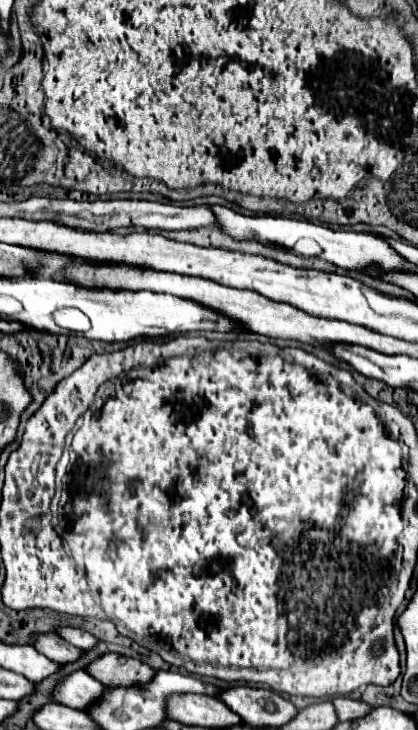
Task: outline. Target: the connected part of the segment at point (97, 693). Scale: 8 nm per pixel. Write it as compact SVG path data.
M77 670L63 678L63 682L55 690L55 702L71 706L75 710L89 710L103 694L107 686L97 682L89 672Z

